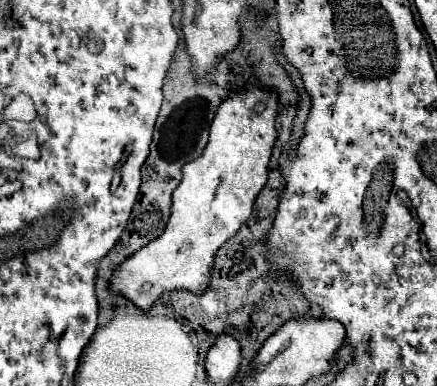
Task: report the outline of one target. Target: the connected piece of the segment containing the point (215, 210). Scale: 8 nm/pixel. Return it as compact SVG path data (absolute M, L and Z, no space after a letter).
M250 79L240 93L232 93L216 111L210 127L210 141L202 155L188 161L182 167L182 181L172 193L172 213L166 223L164 233L150 241L146 247L136 251L120 267L114 269L110 277L110 291L124 295L138 309L150 311L152 303L166 291L190 291L202 295L210 285L210 273L218 249L238 233L238 229L250 219L254 201L268 181L268 163L272 147L276 143L276 115L278 115L278 93L266 91L258 81Z

